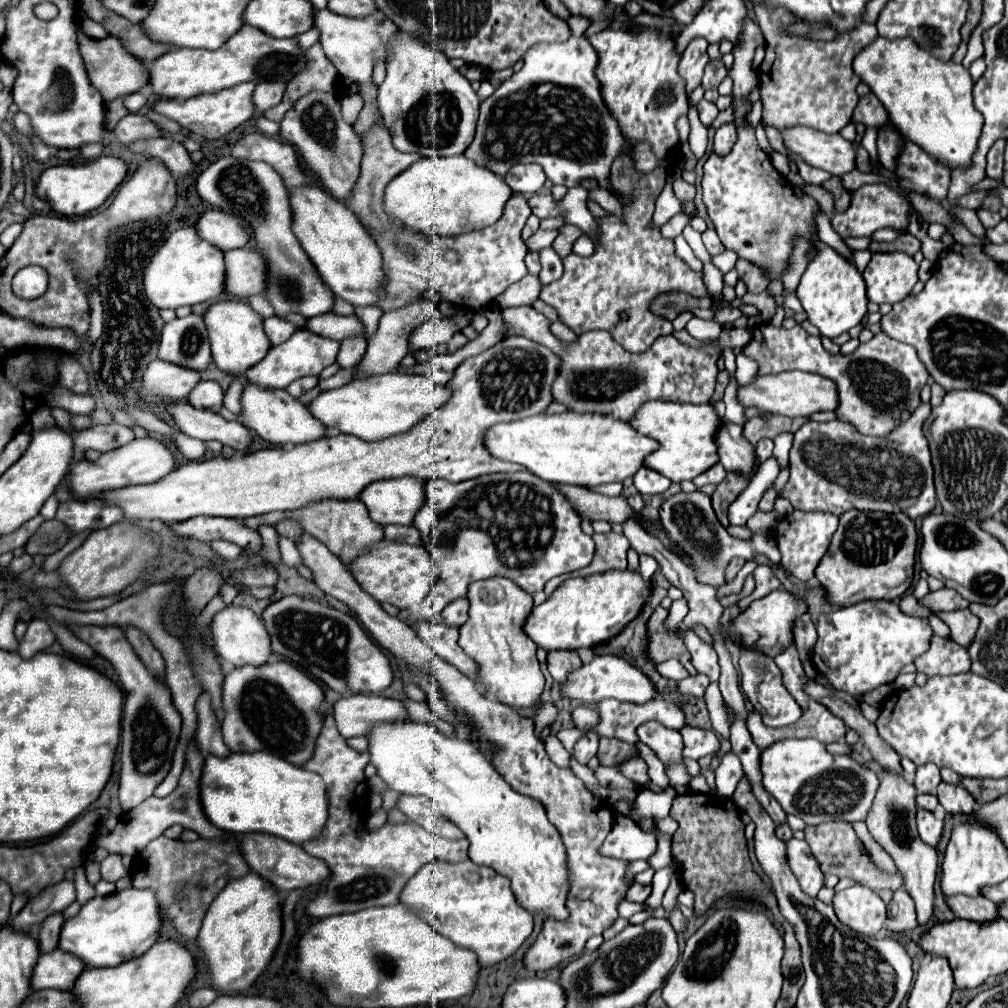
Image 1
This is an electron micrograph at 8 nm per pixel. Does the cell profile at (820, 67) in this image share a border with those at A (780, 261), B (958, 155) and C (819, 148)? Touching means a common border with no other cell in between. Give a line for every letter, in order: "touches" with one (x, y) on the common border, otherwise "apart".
A: touches (761, 30)
B: touches (856, 55)
C: touches (818, 129)

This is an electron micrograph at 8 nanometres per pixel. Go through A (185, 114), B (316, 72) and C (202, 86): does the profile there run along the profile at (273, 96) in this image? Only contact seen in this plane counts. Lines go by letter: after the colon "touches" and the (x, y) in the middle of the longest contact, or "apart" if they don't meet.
A: touches (252, 99)
B: touches (278, 102)
C: touches (271, 80)

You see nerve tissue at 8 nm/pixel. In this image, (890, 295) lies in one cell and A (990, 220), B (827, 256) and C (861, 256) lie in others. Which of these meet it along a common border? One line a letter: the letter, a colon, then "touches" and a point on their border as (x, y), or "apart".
A: apart
B: touches (865, 287)
C: touches (868, 263)

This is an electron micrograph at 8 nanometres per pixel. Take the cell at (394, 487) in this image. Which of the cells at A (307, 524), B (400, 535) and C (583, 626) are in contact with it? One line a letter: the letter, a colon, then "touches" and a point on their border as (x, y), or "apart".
A: touches (368, 514)
B: touches (398, 524)
C: apart

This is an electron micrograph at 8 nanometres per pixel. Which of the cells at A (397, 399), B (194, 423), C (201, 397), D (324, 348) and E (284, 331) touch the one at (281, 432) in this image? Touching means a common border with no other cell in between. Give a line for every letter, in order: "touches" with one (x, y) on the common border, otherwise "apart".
A: touches (316, 418)
B: touches (246, 426)
C: apart
D: touches (266, 387)
E: apart

